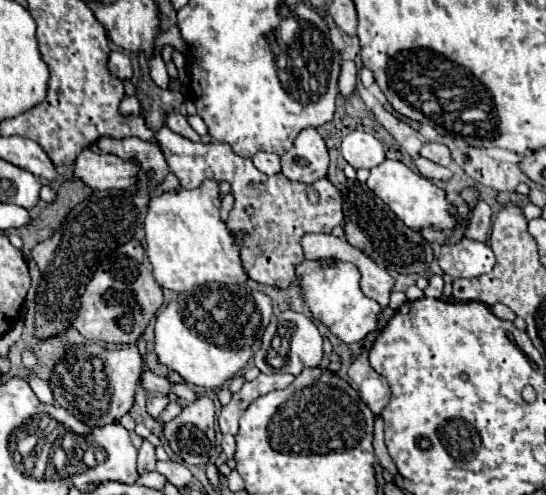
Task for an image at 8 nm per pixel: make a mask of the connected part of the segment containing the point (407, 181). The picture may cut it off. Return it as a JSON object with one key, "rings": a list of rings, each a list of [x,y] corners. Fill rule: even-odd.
{"rings":[[[384,160],[380,166],[370,170],[368,188],[380,196],[390,210],[410,228],[410,230],[424,230],[424,228],[436,228],[436,230],[452,230],[456,226],[456,216],[452,214],[452,204],[446,198],[446,190],[438,188],[432,180],[424,178],[422,174],[412,172],[406,164],[400,160]]]}

